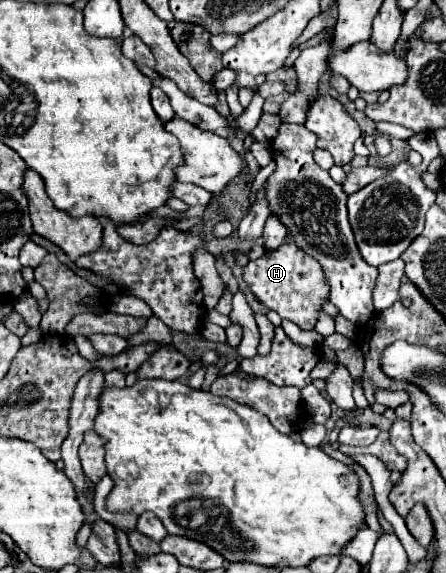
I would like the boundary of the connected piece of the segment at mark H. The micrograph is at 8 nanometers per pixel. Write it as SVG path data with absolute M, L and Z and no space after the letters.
M285 243L277 251L267 251L263 257L249 261L243 269L243 279L267 309L277 311L283 319L291 319L301 329L315 327L317 311L329 295L329 287L325 285L325 275L319 263L293 243Z

